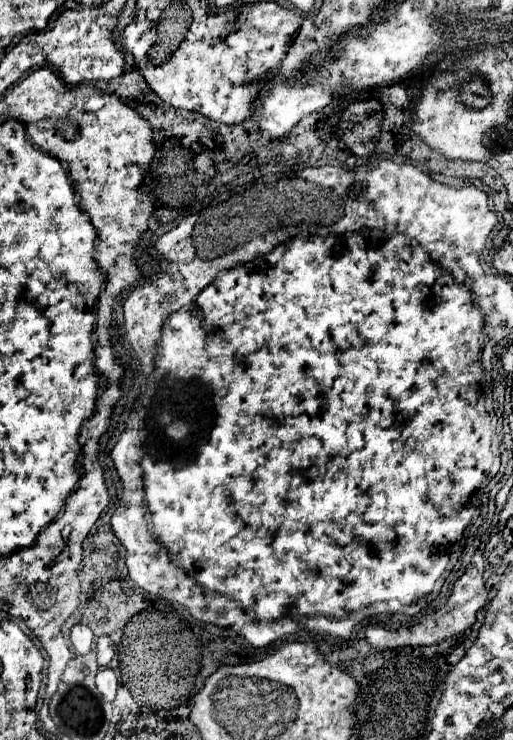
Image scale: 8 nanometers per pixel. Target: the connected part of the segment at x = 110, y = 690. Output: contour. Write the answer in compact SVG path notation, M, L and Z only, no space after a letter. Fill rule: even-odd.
M102 668L102 670L96 674L96 688L98 688L98 692L100 692L108 702L112 702L114 696L116 696L116 688L118 688L118 678L116 678L116 674L114 674L110 668Z

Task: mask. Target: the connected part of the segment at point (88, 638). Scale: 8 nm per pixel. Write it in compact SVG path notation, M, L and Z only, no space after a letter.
M76 624L72 628L72 644L78 654L88 654L92 650L92 638L94 638L94 634L88 626Z

